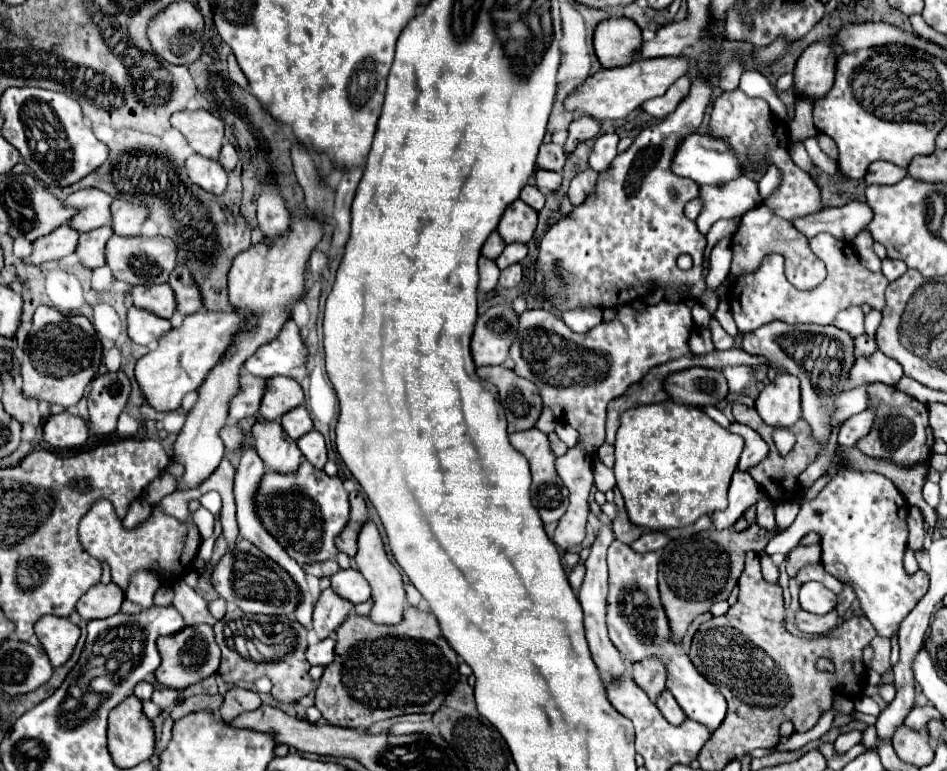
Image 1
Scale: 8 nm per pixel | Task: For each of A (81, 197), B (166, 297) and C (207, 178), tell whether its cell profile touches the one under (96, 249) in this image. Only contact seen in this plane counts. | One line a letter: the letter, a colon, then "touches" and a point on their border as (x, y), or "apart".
A: touches (96, 227)
B: apart
C: apart

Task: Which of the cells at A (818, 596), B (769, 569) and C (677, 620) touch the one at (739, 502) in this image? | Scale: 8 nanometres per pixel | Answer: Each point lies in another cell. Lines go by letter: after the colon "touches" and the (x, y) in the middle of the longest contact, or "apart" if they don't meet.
A: apart
B: apart
C: touches (721, 529)

